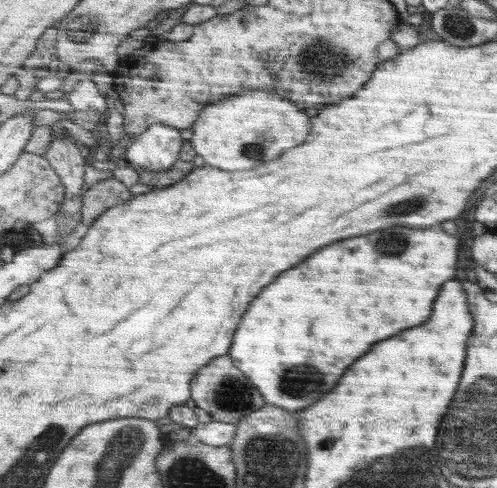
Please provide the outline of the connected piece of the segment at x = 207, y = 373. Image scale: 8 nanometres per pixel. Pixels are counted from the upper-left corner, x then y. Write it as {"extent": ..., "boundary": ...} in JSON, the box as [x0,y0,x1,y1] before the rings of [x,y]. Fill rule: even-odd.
{"extent":[191,356,266,424],"boundary":[[[219,356],[212,359],[206,367],[198,371],[191,382],[191,400],[198,408],[208,412],[213,420],[236,424],[252,411],[266,406],[262,398],[256,386],[251,384],[248,377],[244,376],[235,364],[232,364],[230,356]]]}

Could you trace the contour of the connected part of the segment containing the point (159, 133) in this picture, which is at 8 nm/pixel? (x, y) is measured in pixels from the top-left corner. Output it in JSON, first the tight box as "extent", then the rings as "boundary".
{"extent":[121,124,182,172],"boundary":[[[153,124],[129,144],[121,164],[162,172],[172,168],[182,148],[180,130],[166,124]]]}

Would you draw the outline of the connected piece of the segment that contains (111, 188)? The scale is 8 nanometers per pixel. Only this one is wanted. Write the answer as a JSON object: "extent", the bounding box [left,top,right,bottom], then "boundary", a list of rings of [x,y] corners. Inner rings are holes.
{"extent":[80,178,133,227],"boundary":[[[116,178],[101,180],[85,191],[81,206],[80,227],[88,227],[109,208],[133,197],[132,192]]]}

